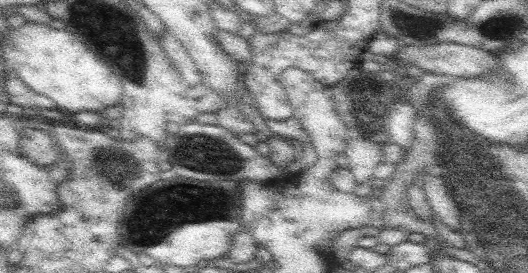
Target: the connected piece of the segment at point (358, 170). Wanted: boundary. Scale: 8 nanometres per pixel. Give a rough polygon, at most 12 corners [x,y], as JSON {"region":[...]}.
{"region":[[350,137],[343,153],[359,184],[385,162],[383,146]]}

